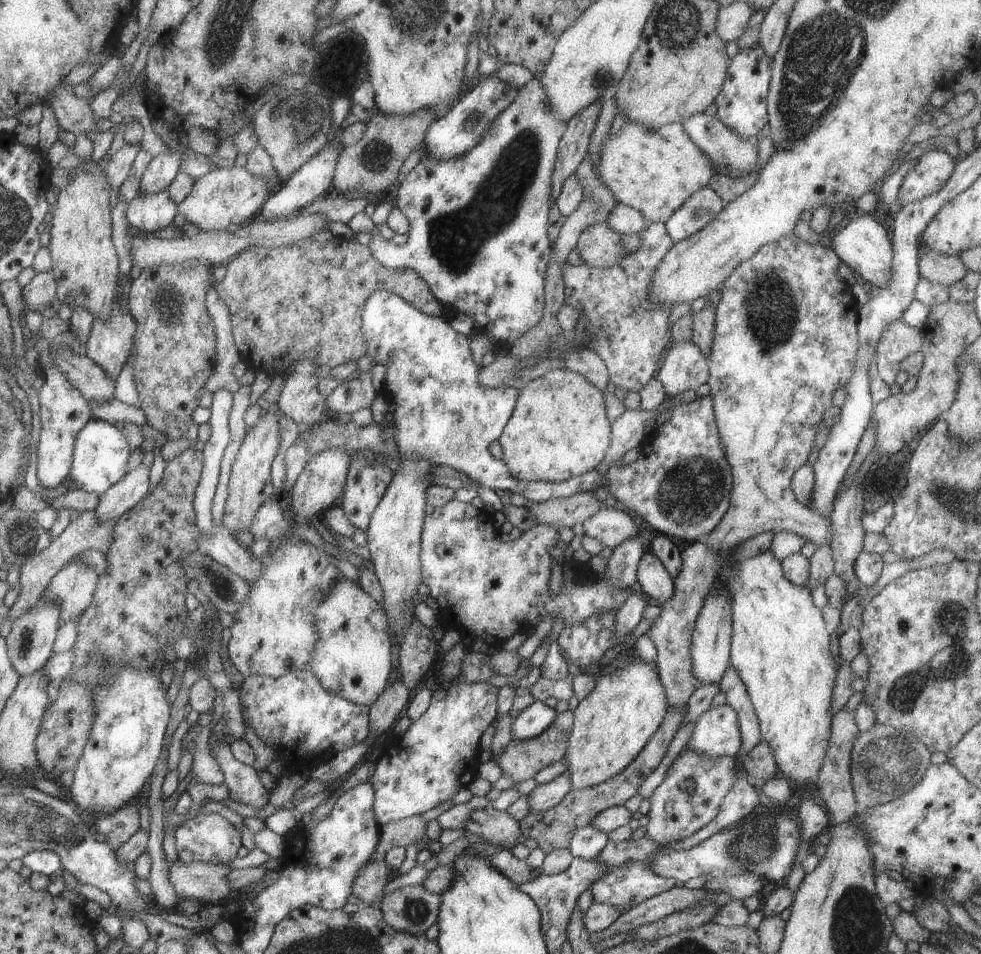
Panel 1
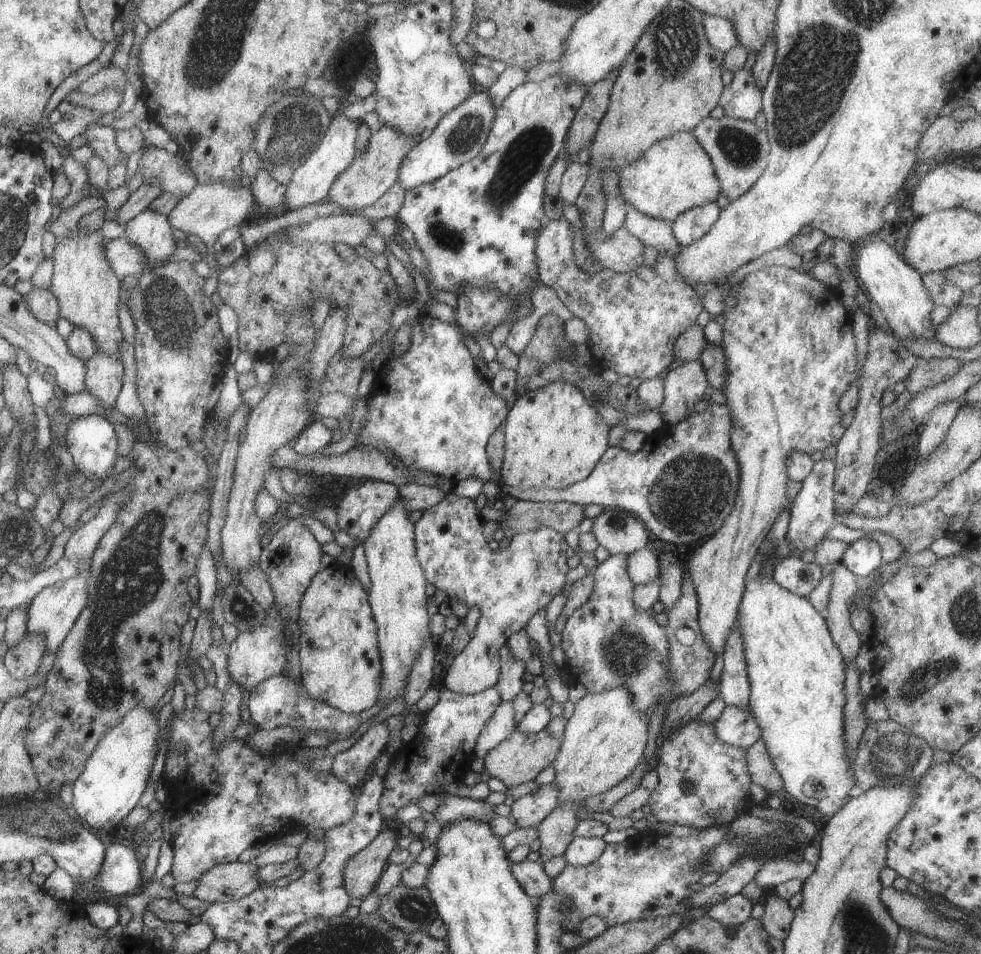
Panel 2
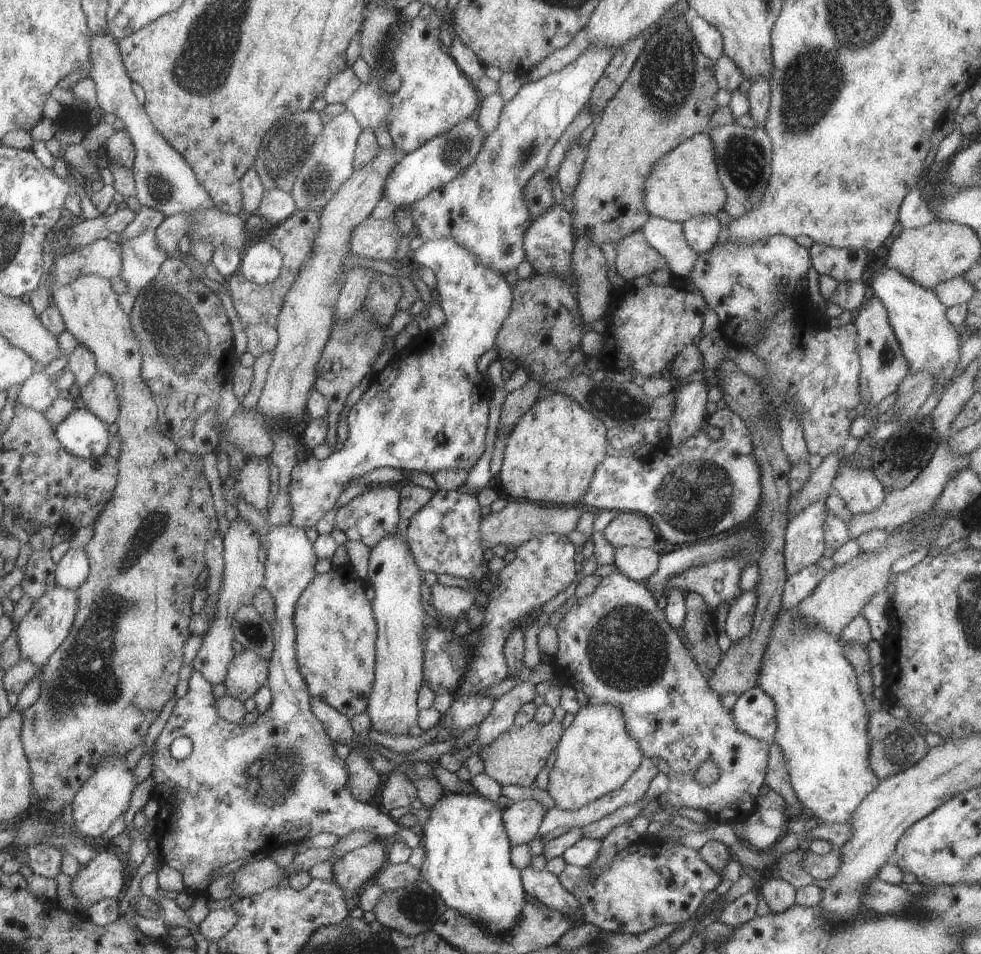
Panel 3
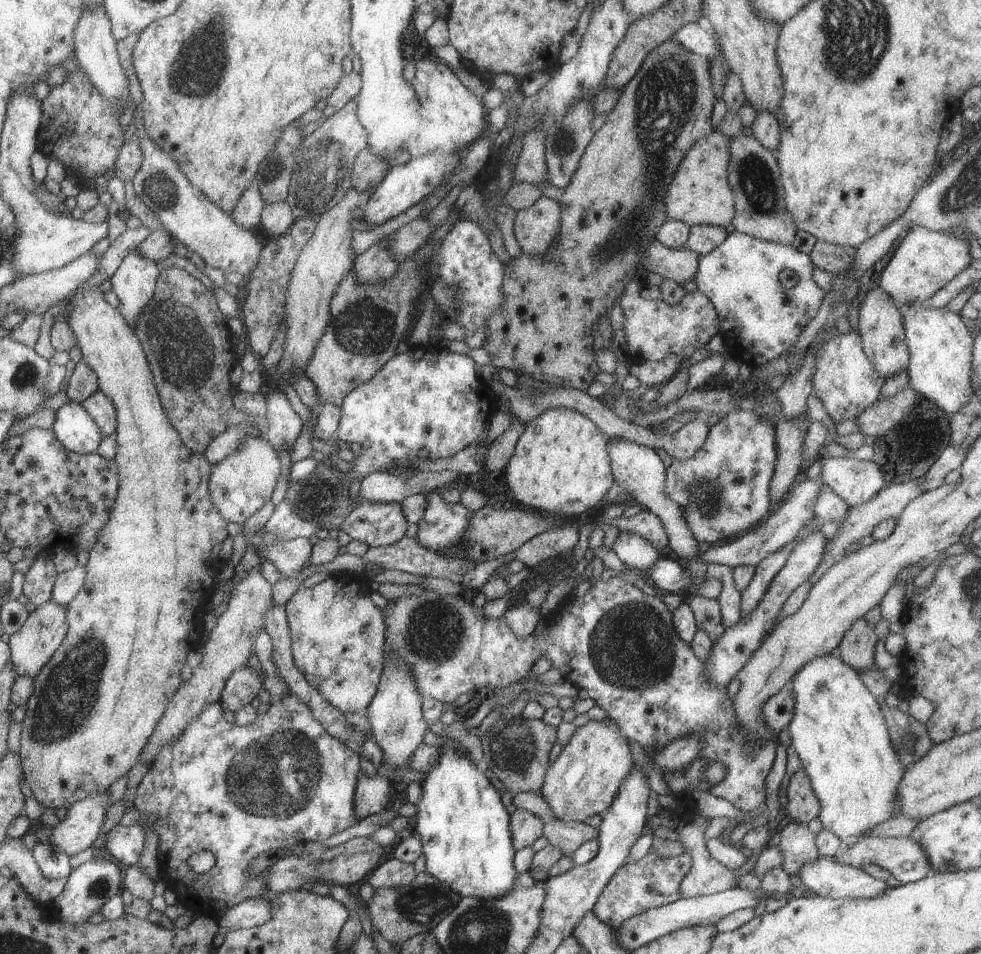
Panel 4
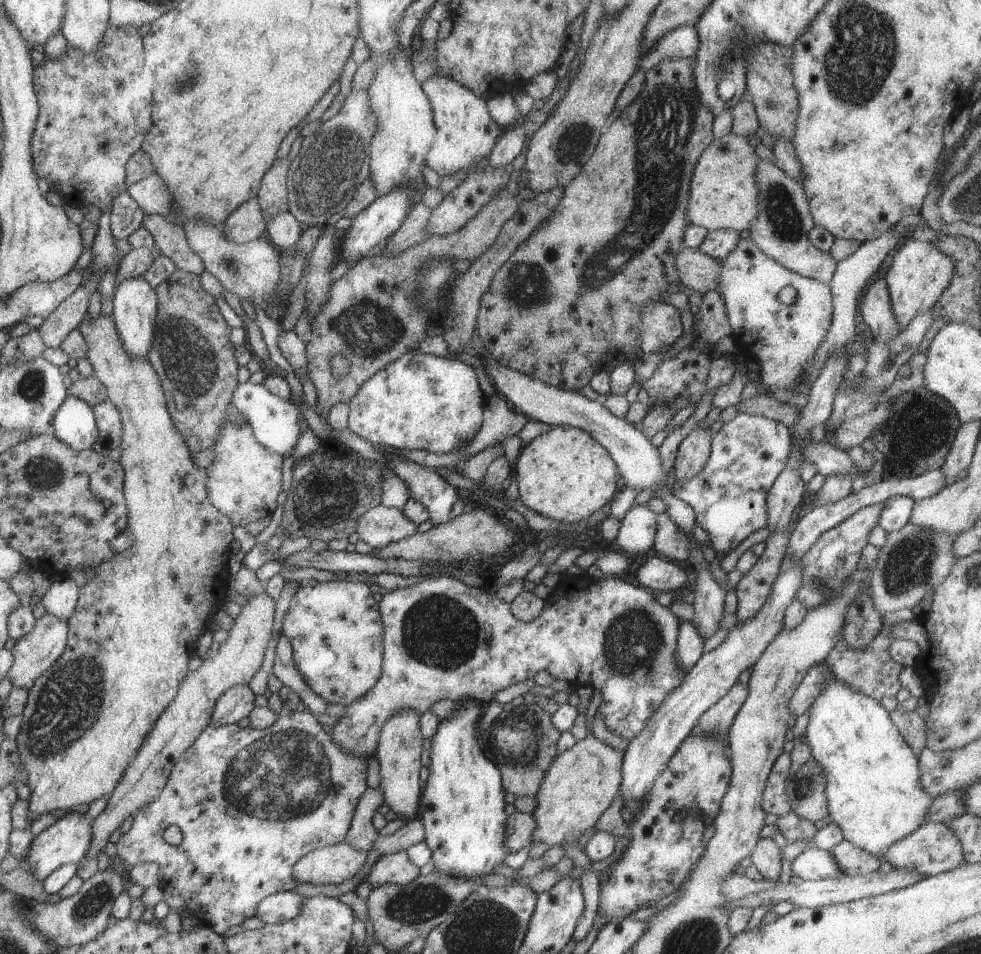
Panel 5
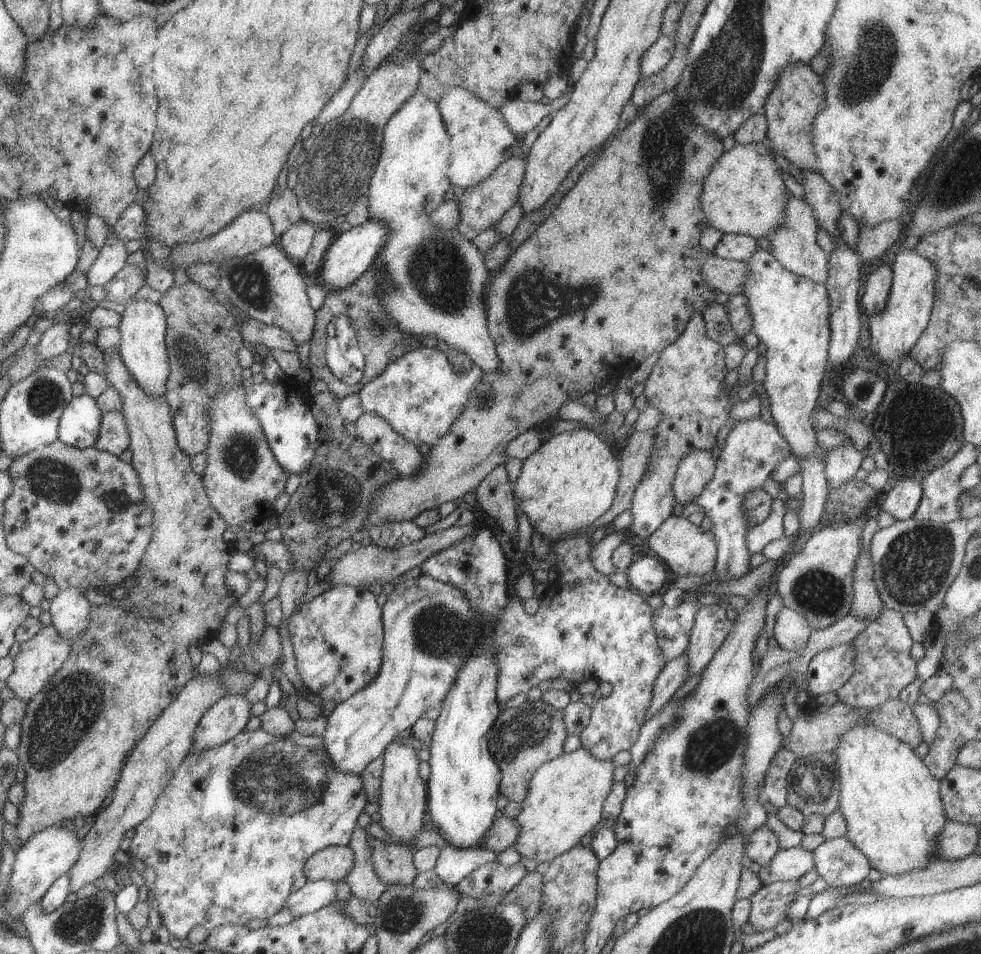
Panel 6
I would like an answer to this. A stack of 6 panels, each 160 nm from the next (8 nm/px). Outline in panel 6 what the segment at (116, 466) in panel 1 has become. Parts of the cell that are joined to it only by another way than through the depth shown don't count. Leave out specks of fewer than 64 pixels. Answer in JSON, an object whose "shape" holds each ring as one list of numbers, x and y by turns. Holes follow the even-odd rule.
{"shape":[[90,395,73,398,59,422,59,440,80,450,94,447,102,431,103,413]]}

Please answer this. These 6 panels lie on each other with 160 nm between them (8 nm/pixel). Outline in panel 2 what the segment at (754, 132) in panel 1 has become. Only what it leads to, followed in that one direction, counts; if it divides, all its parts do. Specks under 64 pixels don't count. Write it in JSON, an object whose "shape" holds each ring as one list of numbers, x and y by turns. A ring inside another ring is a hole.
{"shape":[[740,69,734,73,732,82,723,88,719,105,726,117,754,121,762,110,761,94,751,71]]}

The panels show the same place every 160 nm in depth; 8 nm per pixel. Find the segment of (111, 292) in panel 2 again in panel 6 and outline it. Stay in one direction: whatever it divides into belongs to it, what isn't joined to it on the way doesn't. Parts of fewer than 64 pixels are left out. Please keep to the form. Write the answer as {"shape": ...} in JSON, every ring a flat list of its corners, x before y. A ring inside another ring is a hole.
{"shape":[[119,352,104,353,104,356,108,384,123,398,122,413,131,437,131,465,137,470,147,501,153,508,155,534,139,570,125,583,130,589,128,598,120,601,112,598,108,605,93,606,91,622,84,634,72,643,71,656,64,664,64,670,60,670,56,678,51,678,52,686,48,686,44,694,38,694,27,702,27,711,20,726,20,744,16,750,20,765,25,770,22,783,25,795,19,804,19,817,15,824,21,846,48,827,60,827,60,820,92,816,104,804,108,792,119,781,122,762,130,750,142,741,163,710,193,679,194,666,190,662,188,648,192,644,201,646,208,636,212,636,212,632,218,632,230,608,238,600,238,595,224,584,226,564,230,564,228,560,231,560,228,544,222,540,226,522,210,501,201,475,197,475,191,467,191,458,178,446,167,397,155,399,148,395,127,369],[134,616,142,618,142,626,134,626]]}

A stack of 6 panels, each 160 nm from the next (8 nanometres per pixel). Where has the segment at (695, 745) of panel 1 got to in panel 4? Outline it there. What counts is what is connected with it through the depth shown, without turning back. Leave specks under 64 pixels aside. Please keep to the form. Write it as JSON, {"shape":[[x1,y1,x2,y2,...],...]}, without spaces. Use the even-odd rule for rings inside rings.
{"shape":[[790,684,771,696,762,707,763,719,776,736,795,714,795,690]]}

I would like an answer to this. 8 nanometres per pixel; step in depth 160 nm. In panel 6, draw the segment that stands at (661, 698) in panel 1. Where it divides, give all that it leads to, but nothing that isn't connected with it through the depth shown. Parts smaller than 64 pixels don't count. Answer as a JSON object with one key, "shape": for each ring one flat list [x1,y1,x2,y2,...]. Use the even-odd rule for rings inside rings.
{"shape":[[582,747,570,754,563,752,539,766,530,779,521,811,514,819,519,826,519,835,513,845,519,856,536,860,542,869,559,855,587,840,590,832,595,831,603,820,604,800,615,783,612,777,614,769,611,760,598,760]]}

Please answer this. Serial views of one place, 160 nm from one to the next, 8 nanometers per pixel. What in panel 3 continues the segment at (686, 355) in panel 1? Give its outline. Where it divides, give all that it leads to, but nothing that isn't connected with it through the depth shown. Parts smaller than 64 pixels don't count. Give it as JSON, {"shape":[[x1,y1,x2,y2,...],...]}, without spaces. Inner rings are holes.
{"shape":[[681,383,674,385,674,391,677,392,675,407,672,416,667,420,670,429,667,444,672,447,680,446,699,432,712,436,718,433,717,429,707,425,706,403,710,385]]}

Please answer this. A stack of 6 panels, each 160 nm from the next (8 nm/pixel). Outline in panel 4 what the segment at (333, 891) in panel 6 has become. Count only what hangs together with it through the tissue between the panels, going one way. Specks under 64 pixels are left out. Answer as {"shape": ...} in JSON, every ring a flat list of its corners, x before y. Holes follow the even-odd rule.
{"shape":[[262,897,248,899,239,905,231,906,217,918,219,926,236,929,247,929,268,922,273,915,271,902]]}

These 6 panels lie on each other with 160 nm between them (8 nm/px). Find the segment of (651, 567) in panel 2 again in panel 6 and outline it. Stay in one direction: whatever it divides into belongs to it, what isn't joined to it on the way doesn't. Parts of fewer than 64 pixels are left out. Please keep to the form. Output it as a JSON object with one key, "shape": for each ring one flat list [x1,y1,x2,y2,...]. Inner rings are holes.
{"shape":[[701,314,692,317,684,332,667,346,643,382,646,402,658,410,661,419,654,428,653,449,646,470,633,494,630,508,633,521,630,531,642,538,650,536,670,515,676,505,673,482,679,462,692,449,711,452,716,434,731,419,737,398,731,397,725,378,729,368,725,361,725,346,706,335]]}

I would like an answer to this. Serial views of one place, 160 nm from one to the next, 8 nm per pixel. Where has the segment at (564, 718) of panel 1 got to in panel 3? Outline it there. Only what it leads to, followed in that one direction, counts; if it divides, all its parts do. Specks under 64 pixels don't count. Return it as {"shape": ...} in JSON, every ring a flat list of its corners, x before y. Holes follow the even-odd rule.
{"shape":[[532,720,525,725,515,724,480,750,479,757,484,764,484,773,504,786,518,784,518,786,532,787,535,784,536,775,546,764,548,755,554,750,554,746,557,746,564,730,561,722,554,721,540,724]]}

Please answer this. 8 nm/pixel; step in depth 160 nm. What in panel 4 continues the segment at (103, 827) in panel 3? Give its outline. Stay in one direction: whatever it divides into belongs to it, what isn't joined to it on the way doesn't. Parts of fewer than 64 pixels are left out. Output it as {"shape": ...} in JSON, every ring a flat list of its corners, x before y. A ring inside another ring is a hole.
{"shape":[[106,792,76,801,67,808,64,820,50,827,52,834,49,836,48,844,69,857,92,847,100,834,106,806,110,804]]}

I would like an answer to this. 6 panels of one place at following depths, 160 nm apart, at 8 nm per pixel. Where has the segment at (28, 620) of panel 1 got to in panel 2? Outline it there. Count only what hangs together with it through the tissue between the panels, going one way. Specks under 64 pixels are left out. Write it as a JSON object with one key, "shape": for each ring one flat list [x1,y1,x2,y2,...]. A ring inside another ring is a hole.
{"shape":[[41,633,26,634,22,643,7,650,3,663,15,679,24,680,37,673,45,654,45,637]]}

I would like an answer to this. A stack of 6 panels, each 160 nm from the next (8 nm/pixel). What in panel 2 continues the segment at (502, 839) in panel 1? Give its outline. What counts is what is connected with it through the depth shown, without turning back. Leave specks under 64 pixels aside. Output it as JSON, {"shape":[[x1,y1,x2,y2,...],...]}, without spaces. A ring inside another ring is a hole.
{"shape":[[447,795,444,797,442,804,433,810,435,819,441,824,456,822,456,819,472,817,481,821,491,822,491,818,496,814,490,804,486,804,469,797,455,797]]}

